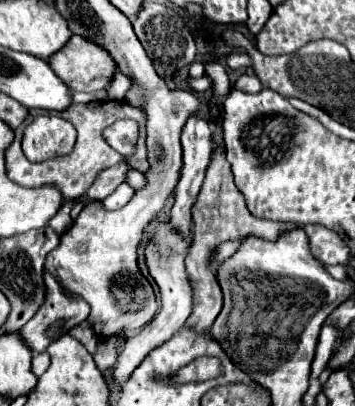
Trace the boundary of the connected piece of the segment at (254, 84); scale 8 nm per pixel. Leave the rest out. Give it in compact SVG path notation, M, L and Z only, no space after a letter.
M243 74L235 84L233 88L237 90L245 90L245 92L259 92L263 88L263 84L259 82L257 76L249 76L249 74Z

